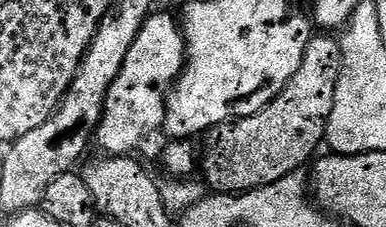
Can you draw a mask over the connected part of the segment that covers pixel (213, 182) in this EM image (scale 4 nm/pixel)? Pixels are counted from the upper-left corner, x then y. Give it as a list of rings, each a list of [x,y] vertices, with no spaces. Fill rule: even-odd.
[[[326,32],[319,35],[311,37],[296,76],[288,80],[272,104],[247,118],[220,124],[205,135],[206,147],[200,150],[200,174],[202,170],[202,178],[211,191],[237,196],[259,186],[276,184],[284,176],[299,173],[302,165],[319,153],[318,145],[323,145],[326,136],[342,67],[341,41]]]

